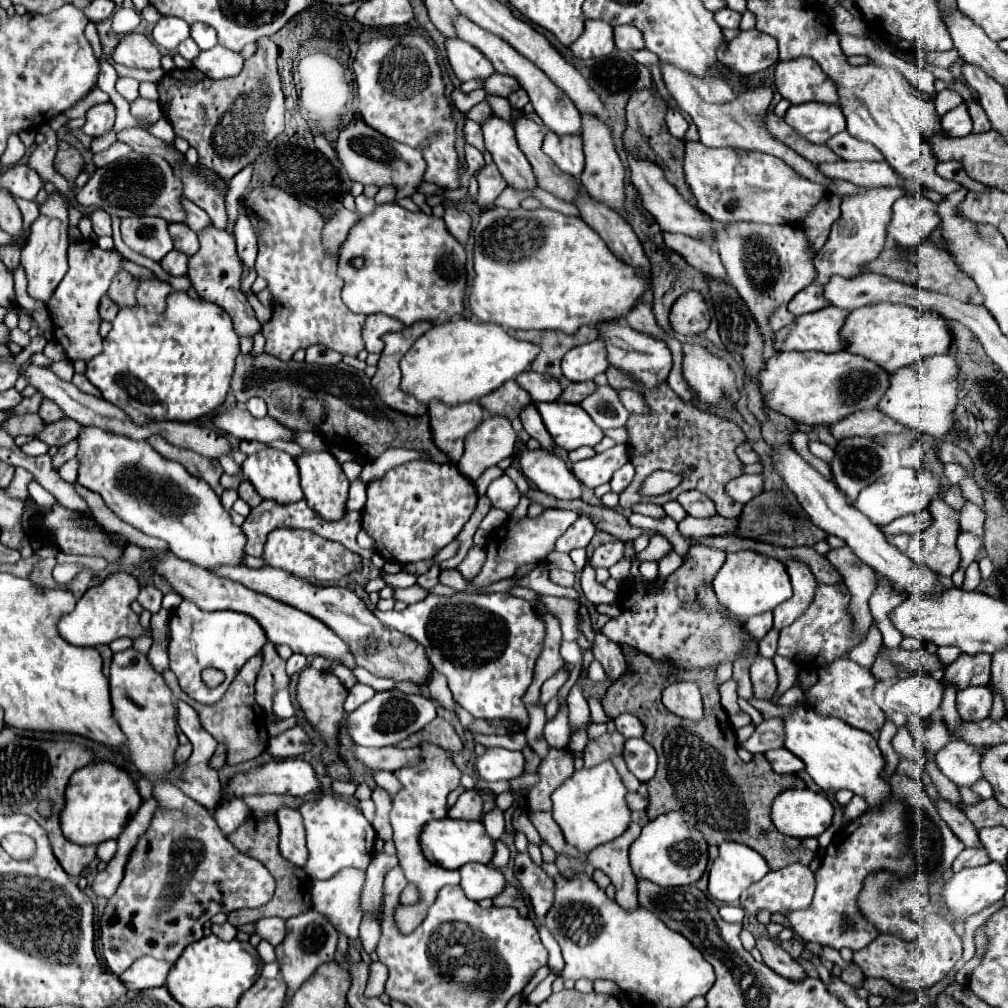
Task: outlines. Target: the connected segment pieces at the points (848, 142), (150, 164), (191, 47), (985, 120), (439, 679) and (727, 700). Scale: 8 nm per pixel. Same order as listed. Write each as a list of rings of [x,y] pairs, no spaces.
[[[841,131],[837,135],[833,135],[827,145],[841,155],[845,161],[883,161],[883,153],[873,147],[871,143],[863,143],[855,137],[851,137],[847,131]]]
[[[129,153],[127,157],[95,169],[89,177],[87,185],[79,189],[77,201],[85,207],[99,207],[113,217],[141,217],[141,215],[155,215],[165,219],[167,223],[183,223],[185,211],[181,207],[181,189],[183,183],[173,173],[171,165],[165,163],[159,155],[141,155]]]
[[[187,39],[185,43],[181,43],[181,47],[177,49],[177,53],[181,55],[181,57],[185,57],[187,61],[193,61],[197,55],[199,55],[199,47],[197,47],[197,43],[193,41],[193,39]]]
[[[969,103],[969,113],[971,113],[971,119],[973,119],[973,133],[985,133],[985,131],[991,129],[989,117],[985,115],[985,111],[979,103]]]
[[[433,671],[433,673],[431,673],[431,679],[429,679],[429,683],[427,683],[427,689],[429,689],[429,693],[431,693],[431,699],[433,699],[437,705],[441,705],[443,709],[447,709],[447,711],[451,711],[451,713],[457,715],[457,703],[455,703],[453,697],[451,697],[451,691],[449,691],[449,687],[447,687],[447,679],[445,679],[439,671]]]
[[[729,679],[727,683],[721,685],[721,705],[727,713],[737,713],[739,711],[739,705],[737,705],[737,683],[733,679]]]

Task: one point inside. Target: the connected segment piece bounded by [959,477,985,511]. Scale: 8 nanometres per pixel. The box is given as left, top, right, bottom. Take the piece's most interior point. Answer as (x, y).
(969, 487)

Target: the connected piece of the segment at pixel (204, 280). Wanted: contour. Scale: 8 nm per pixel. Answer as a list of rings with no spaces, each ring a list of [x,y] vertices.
[[[209,225],[205,229],[201,229],[199,233],[199,251],[189,259],[189,279],[193,283],[193,289],[197,291],[197,295],[205,301],[217,303],[219,307],[223,307],[231,319],[233,319],[233,327],[235,333],[239,337],[249,337],[253,339],[259,331],[261,325],[255,319],[255,313],[251,309],[251,305],[247,303],[245,295],[241,293],[241,259],[235,251],[235,239],[233,235],[229,235],[225,229],[219,229],[215,225]]]

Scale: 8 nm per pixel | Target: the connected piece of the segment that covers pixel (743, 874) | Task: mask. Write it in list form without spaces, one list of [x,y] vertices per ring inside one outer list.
[[[725,841],[709,867],[709,895],[721,903],[737,903],[741,893],[767,873],[769,867],[757,851]]]

